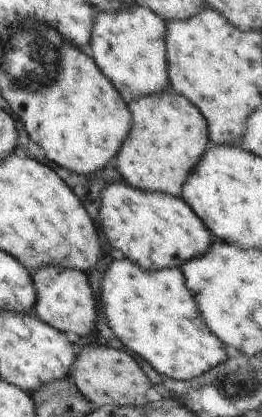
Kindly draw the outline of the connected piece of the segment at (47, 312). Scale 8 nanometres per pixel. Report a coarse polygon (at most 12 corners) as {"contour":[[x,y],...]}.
{"contour":[[55,265],[29,272],[35,315],[87,337],[98,321],[88,275]]}

